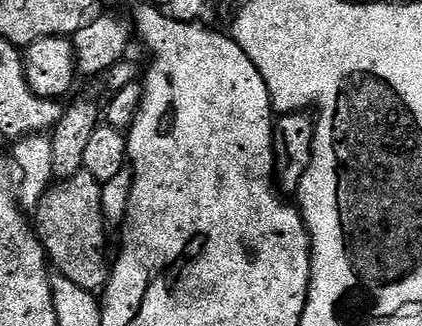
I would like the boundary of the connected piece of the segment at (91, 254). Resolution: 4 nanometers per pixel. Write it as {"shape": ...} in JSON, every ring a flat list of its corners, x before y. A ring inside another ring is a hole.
{"shape":[[78,172,72,178,57,180,34,210,36,237,48,255,51,268,59,276,70,279,70,283,87,290,96,287,92,285,107,285,110,272,110,226,104,220,100,186,101,182,96,181,94,175]]}

